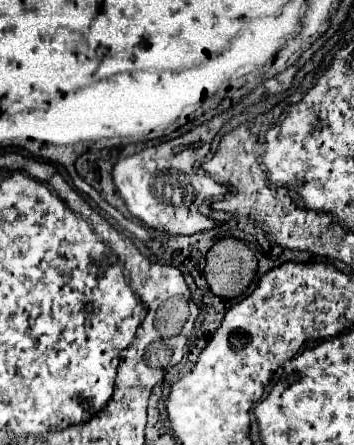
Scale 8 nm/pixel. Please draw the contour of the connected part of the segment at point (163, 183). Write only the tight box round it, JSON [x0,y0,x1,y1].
[111,114,227,234]

